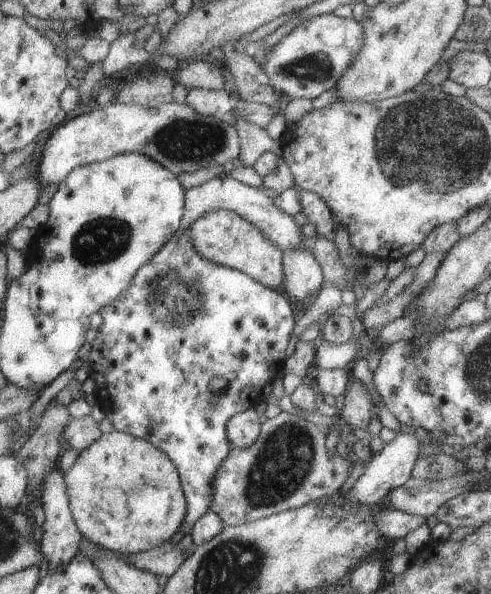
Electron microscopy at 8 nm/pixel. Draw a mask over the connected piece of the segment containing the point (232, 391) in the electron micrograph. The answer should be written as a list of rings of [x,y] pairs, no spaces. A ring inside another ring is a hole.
[[[184,230],[175,233],[169,239],[169,242],[153,255],[151,261],[146,262],[133,275],[131,285],[127,287],[127,290],[122,292],[113,302],[101,308],[98,313],[103,318],[103,325],[99,327],[97,337],[95,337],[92,343],[91,353],[85,359],[85,362],[88,363],[91,369],[90,377],[95,380],[95,394],[98,398],[97,405],[103,410],[106,418],[111,421],[111,425],[115,428],[115,431],[124,432],[151,443],[153,447],[165,453],[175,465],[186,500],[186,517],[183,527],[180,530],[184,531],[185,534],[191,533],[191,529],[197,523],[197,519],[201,519],[203,513],[207,513],[209,510],[215,473],[232,451],[226,435],[227,421],[237,413],[256,408],[259,399],[263,399],[264,397],[265,385],[273,382],[279,373],[282,372],[287,347],[289,347],[291,337],[294,335],[295,328],[297,327],[297,318],[293,316],[291,301],[284,295],[281,288],[273,290],[264,287],[261,283],[254,281],[241,271],[232,270],[226,266],[221,266],[203,259],[201,255],[198,255],[195,247],[191,245],[189,231]],[[215,377],[222,377],[227,380],[227,385],[218,392],[212,391],[211,387],[209,387],[209,384]]]

